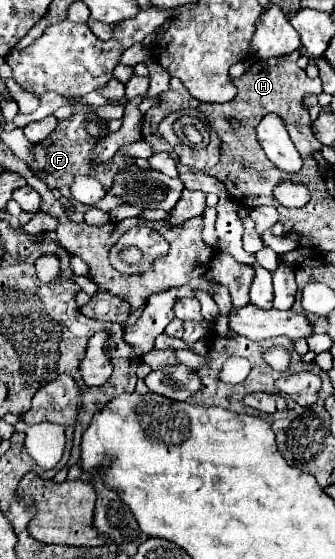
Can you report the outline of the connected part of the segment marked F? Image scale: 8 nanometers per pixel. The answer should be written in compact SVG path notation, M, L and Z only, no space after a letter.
M76 105L74 107L76 113L72 113L70 117L58 121L58 127L54 129L54 133L51 133L42 143L34 145L34 163L30 165L30 169L34 171L36 177L40 177L50 189L60 189L62 195L72 203L74 197L70 195L70 187L74 183L74 177L78 175L90 175L94 179L98 179L106 189L112 185L112 177L114 173L126 163L120 155L114 155L114 159L106 165L96 165L96 167L90 167L90 149L92 145L96 143L96 137L90 137L84 129L84 123L90 121L90 119L98 119L94 115L94 111L90 111L90 107L86 105Z

